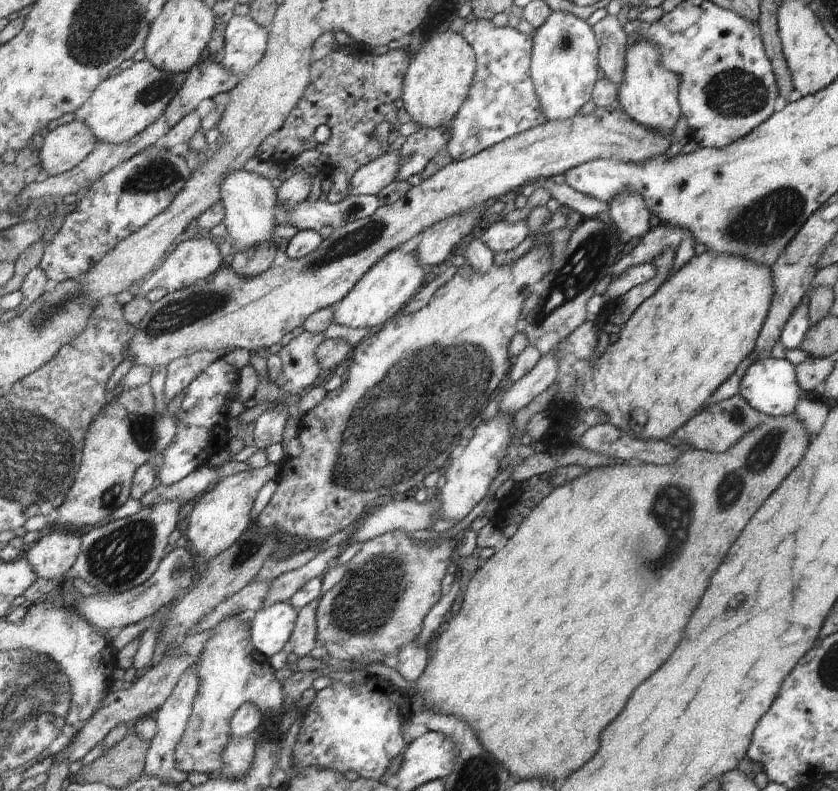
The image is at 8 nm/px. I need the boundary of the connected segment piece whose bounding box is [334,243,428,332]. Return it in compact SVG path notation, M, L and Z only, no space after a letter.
M414 243L408 247L391 250L377 266L373 266L361 282L349 292L348 297L334 306L335 323L346 328L367 328L371 332L383 328L397 314L409 304L411 298L419 292L425 274L428 272L419 264L419 258L412 249Z

